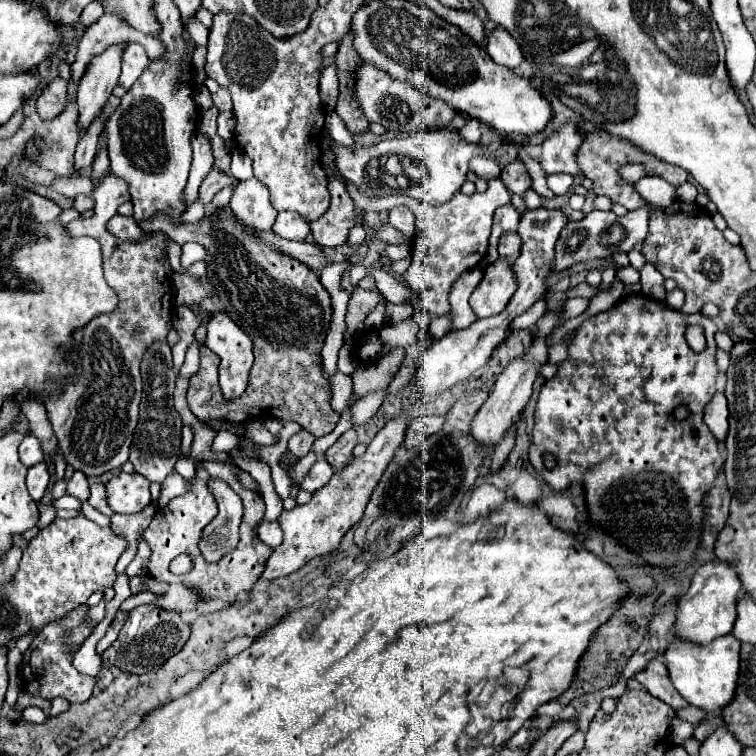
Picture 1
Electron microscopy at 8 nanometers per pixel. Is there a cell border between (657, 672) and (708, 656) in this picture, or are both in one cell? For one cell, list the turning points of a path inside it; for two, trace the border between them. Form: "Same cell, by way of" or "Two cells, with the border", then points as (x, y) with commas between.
Two cells, with the border (662, 656), (671, 676), (671, 683), (689, 702), (689, 705)

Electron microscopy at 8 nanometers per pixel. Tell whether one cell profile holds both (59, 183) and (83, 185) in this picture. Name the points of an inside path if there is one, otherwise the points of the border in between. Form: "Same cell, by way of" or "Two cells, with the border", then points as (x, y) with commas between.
Same cell, by way of (71, 183)

